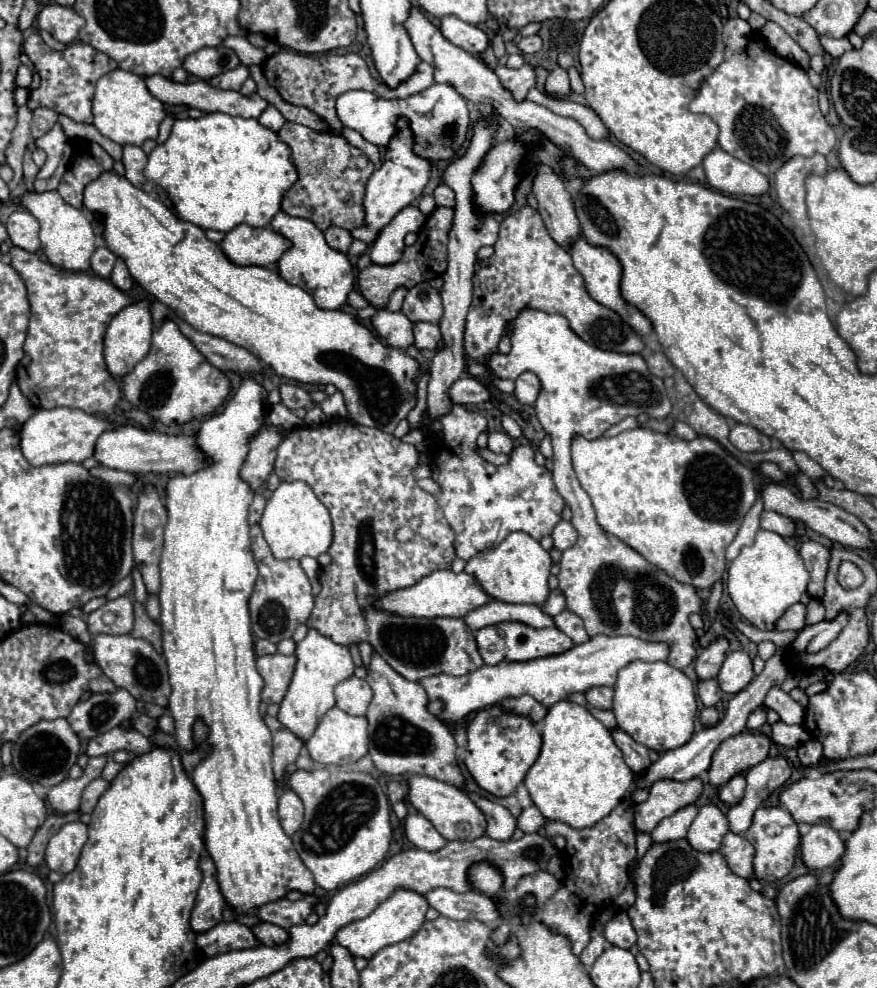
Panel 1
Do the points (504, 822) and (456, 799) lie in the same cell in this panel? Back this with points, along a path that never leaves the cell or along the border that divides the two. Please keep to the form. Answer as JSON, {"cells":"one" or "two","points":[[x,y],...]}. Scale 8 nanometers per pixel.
{"cells":"two","points":[[466,791],[470,800],[482,810],[482,814],[485,816],[487,822],[485,835]]}

